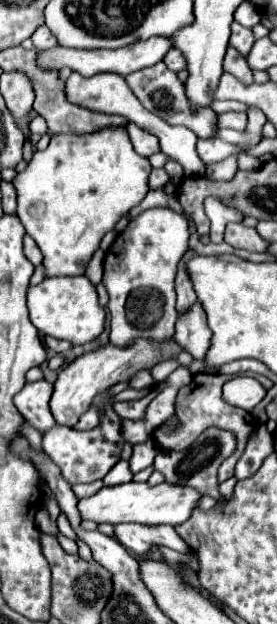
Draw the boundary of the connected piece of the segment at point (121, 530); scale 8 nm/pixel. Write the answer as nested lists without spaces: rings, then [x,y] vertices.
[[[118,524],[116,526],[116,538],[126,550],[130,550],[136,556],[142,556],[148,552],[152,544],[172,548],[176,552],[188,554],[186,542],[178,536],[178,532],[172,526],[140,526],[140,524]]]

